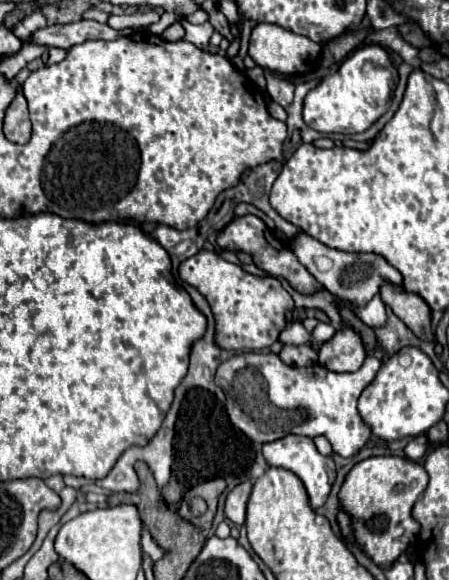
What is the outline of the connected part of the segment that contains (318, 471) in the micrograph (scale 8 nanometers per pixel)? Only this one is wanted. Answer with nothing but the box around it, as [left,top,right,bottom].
[262,434,336,510]

